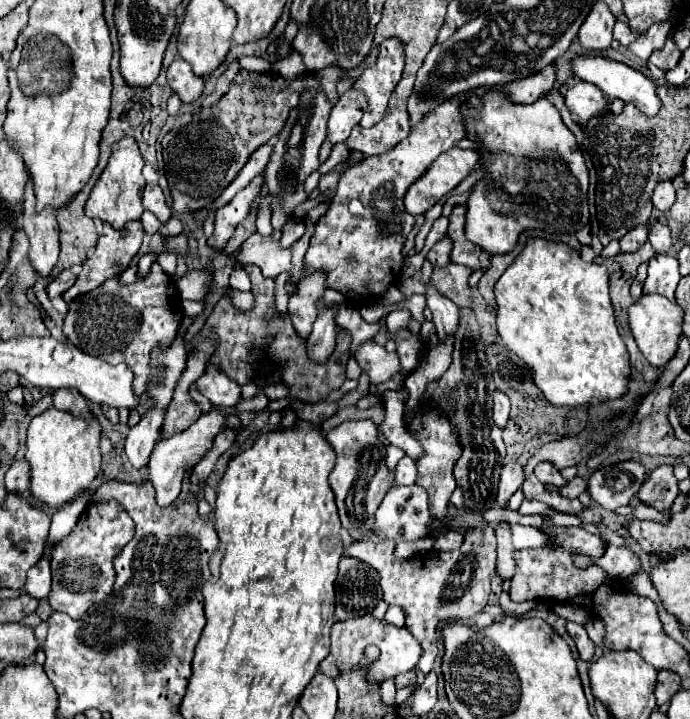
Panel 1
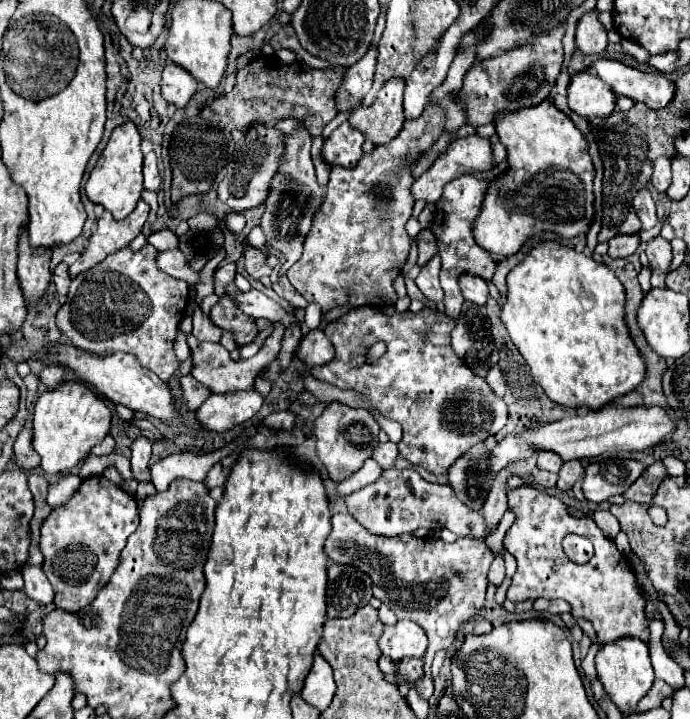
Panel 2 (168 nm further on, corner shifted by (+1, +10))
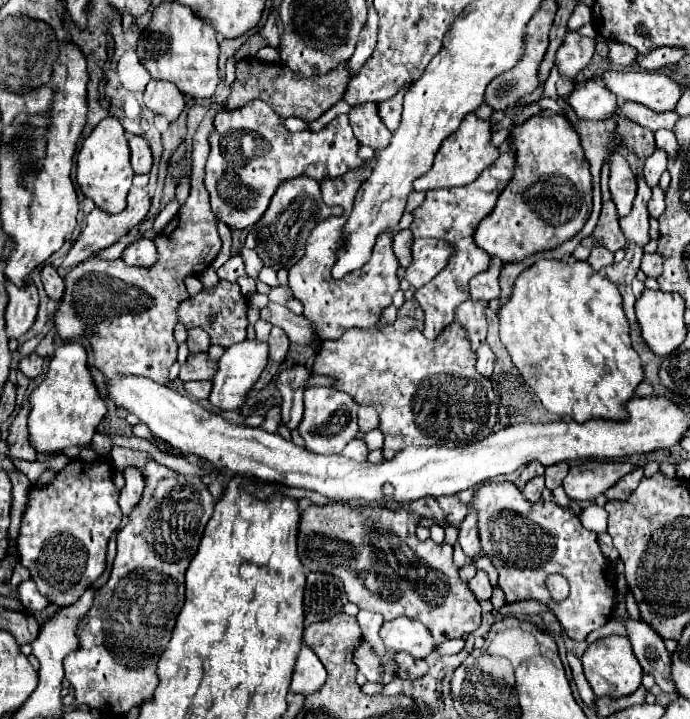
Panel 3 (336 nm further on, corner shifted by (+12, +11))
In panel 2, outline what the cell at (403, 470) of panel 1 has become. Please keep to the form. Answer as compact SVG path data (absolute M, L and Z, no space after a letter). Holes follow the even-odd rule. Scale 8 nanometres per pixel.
M381 443L371 455L383 469L391 469L399 457L399 447L395 443Z

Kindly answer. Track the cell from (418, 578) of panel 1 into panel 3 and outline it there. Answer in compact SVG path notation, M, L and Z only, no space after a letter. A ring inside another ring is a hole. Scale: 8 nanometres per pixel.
M330 502L324 506L308 506L300 516L298 526L298 556L308 572L324 572L342 580L344 592L350 602L360 610L378 612L388 618L408 616L420 620L434 636L436 642L450 638L462 638L480 626L480 604L458 576L458 568L452 564L452 546L436 544L432 540L418 540L416 529L423 517L408 510L388 508L350 508L348 504Z

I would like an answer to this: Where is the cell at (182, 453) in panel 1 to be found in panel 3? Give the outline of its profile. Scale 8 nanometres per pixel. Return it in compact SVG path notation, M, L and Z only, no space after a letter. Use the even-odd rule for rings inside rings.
M246 338L244 342L232 344L230 348L226 348L226 352L222 354L218 362L218 372L214 376L214 388L208 398L210 404L220 410L238 410L244 404L246 394L250 392L254 382L260 378L266 362L268 362L268 344L258 338Z

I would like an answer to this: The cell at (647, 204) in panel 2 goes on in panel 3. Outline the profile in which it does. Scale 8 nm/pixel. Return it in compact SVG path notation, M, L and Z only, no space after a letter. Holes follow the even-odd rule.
M620 150L610 154L610 192L620 216L632 210L632 200L636 196L636 176Z

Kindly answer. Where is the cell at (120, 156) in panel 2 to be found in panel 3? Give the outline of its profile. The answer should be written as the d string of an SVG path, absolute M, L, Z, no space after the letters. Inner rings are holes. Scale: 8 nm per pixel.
M104 118L98 122L98 126L92 130L88 138L84 138L82 148L76 158L76 180L82 190L82 194L94 204L108 212L108 214L118 214L126 208L126 196L132 187L132 166L130 166L130 148L124 136L124 128L116 118Z

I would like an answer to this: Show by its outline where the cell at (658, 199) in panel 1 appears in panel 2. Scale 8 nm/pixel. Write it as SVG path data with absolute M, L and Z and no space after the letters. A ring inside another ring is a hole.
M659 157L659 159L655 161L651 185L653 185L659 193L665 193L665 191L669 189L669 185L671 185L671 159Z

